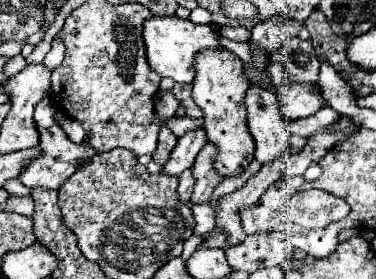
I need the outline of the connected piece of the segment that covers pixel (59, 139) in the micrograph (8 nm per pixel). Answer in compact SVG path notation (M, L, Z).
M45 96L45 98L37 104L37 108L35 108L35 122L37 122L37 130L39 130L40 134L39 145L43 149L43 156L37 158L37 160L19 176L19 180L21 180L25 186L29 186L29 188L39 186L39 188L47 188L47 190L57 190L71 174L75 174L75 172L81 168L81 164L79 164L77 160L87 160L87 162L91 162L91 158L99 154L91 144L85 144L85 142L75 144L75 142L71 142L71 140L67 138L67 134L63 132L63 128L55 122L53 114L55 114L55 108L53 108L53 104L51 104L51 98Z

